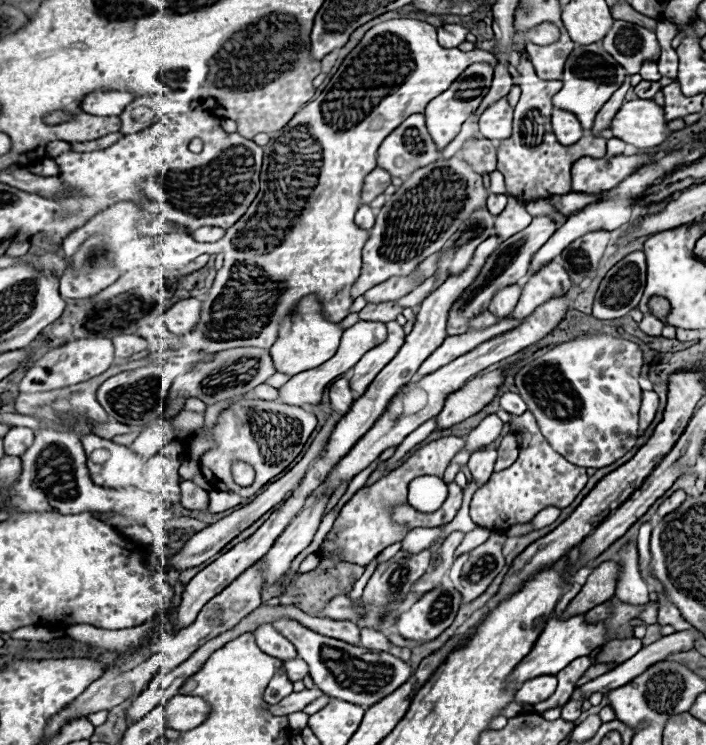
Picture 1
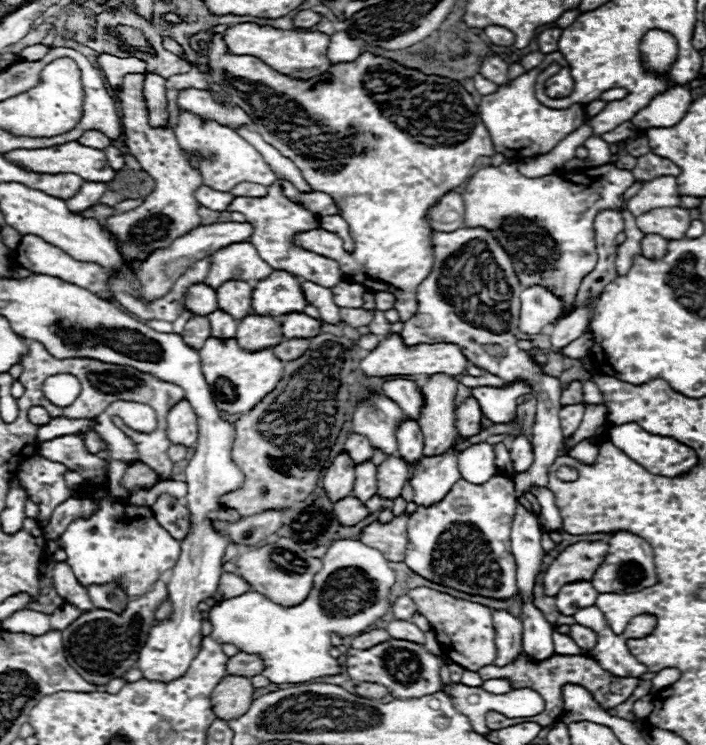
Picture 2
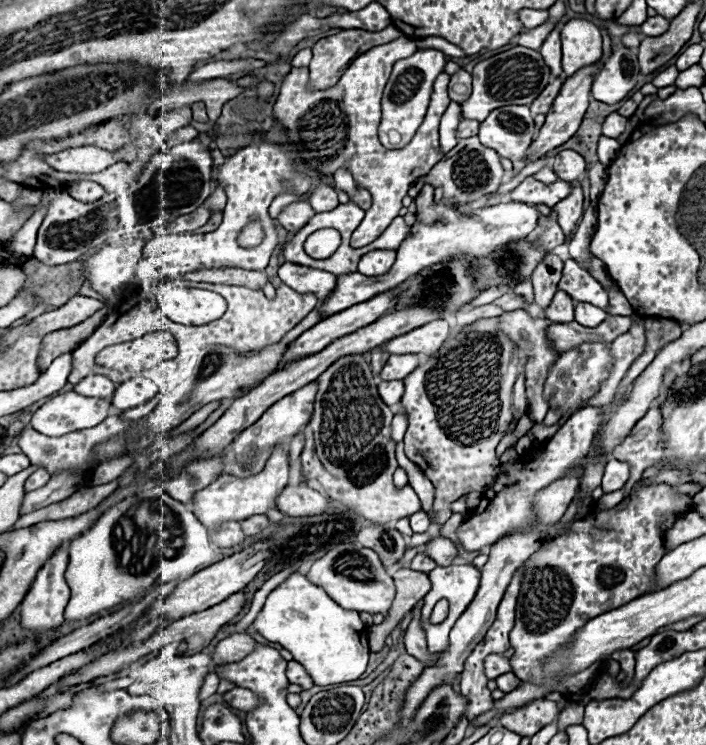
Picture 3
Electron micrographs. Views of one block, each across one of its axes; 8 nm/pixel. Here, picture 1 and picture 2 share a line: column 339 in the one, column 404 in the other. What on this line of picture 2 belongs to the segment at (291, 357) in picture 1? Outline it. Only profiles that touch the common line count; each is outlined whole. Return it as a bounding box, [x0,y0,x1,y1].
[402,228,562,498]

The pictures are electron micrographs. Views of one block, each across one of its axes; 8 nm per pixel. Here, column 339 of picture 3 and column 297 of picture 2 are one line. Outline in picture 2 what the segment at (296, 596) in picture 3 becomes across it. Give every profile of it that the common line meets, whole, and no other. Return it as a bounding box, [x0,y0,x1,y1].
[210,540,396,684]

